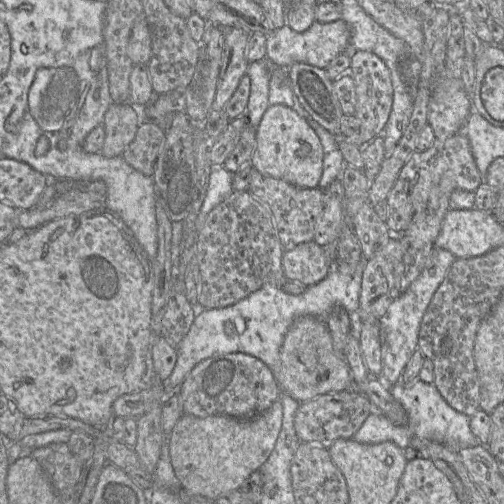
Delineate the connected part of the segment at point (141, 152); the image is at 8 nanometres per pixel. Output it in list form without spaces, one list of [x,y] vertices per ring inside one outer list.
[[[144,121],[121,156],[132,168],[147,177],[152,177],[164,140],[164,130],[151,121]]]

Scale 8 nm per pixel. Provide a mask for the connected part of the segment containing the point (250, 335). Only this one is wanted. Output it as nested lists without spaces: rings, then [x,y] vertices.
[[[364,262],[360,263],[353,272],[350,272],[349,274],[342,274],[338,270],[334,269],[333,263],[332,270],[323,280],[308,287],[304,293],[299,295],[285,293],[282,290],[280,283],[265,282],[260,289],[232,306],[219,309],[198,309],[198,314],[195,316],[189,332],[176,347],[177,360],[174,369],[170,377],[163,381],[163,388],[166,395],[176,393],[184,379],[197,364],[203,360],[222,354],[240,352],[254,356],[268,366],[275,379],[277,379],[279,364],[281,363],[280,349],[285,335],[293,322],[302,316],[317,317],[325,322],[325,318],[334,306],[344,307],[349,314],[356,313],[360,304],[359,298],[363,270]]]

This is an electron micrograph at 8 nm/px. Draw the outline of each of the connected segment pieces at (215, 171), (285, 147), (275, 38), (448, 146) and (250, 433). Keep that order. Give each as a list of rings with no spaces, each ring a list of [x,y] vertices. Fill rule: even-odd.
[[[211,166],[207,192],[195,223],[197,232],[203,228],[205,220],[211,210],[232,194],[233,175],[234,174],[227,171],[223,166]]]
[[[269,106],[256,131],[256,148],[250,164],[264,177],[276,178],[299,188],[318,188],[323,171],[323,148],[315,131],[292,108]]]
[[[342,19],[330,23],[315,21],[305,32],[298,33],[289,26],[283,26],[267,35],[266,58],[276,67],[288,69],[294,63],[305,63],[326,69],[332,60],[347,50],[350,30]]]
[[[464,132],[456,133],[445,139],[435,139],[426,151],[414,151],[392,187],[388,197],[388,218],[386,225],[394,235],[400,235],[409,227],[417,210],[429,199],[431,191],[438,187],[444,176],[452,179],[455,189],[475,192],[483,182],[468,137]]]
[[[280,400],[264,413],[247,419],[223,415],[200,418],[183,414],[166,440],[171,464],[181,487],[211,501],[238,490],[271,454],[281,430],[282,418]]]

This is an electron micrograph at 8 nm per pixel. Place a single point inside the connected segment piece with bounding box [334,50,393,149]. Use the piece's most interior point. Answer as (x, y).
(374, 91)

